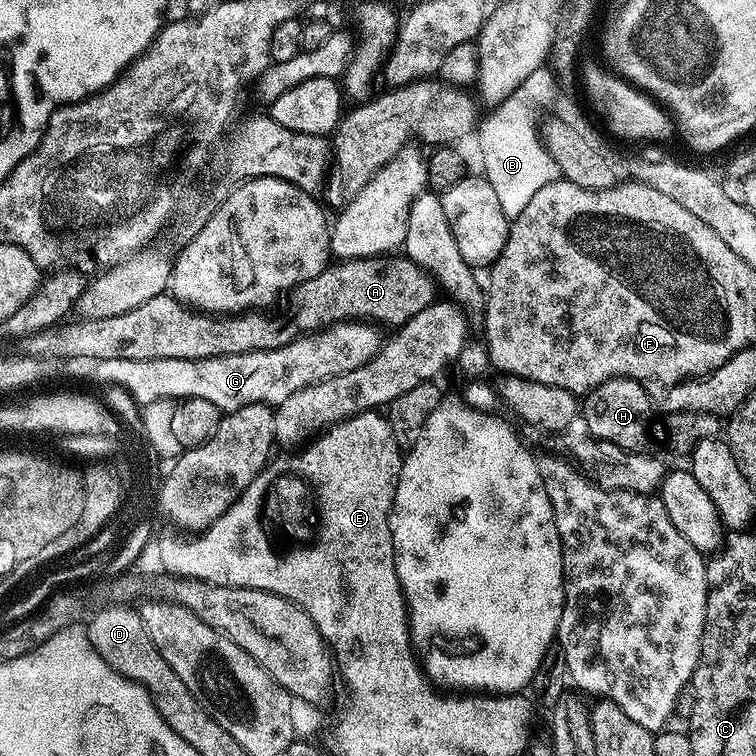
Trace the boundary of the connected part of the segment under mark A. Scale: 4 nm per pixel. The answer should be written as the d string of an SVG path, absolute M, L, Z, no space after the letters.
M385 254L371 256L362 260L344 260L324 268L322 274L310 278L306 282L289 288L284 305L280 312L272 310L236 310L231 314L213 314L197 310L187 304L180 303L175 296L165 294L150 298L150 302L142 302L134 310L117 316L101 316L84 318L78 324L65 323L55 330L43 331L35 337L41 353L53 357L85 356L86 358L134 358L135 360L153 360L154 358L214 358L230 354L246 354L258 350L274 350L278 346L286 346L301 334L321 332L324 328L345 322L367 322L372 326L404 324L418 310L426 310L437 299L438 284L434 277L422 266L415 264L403 254Z

